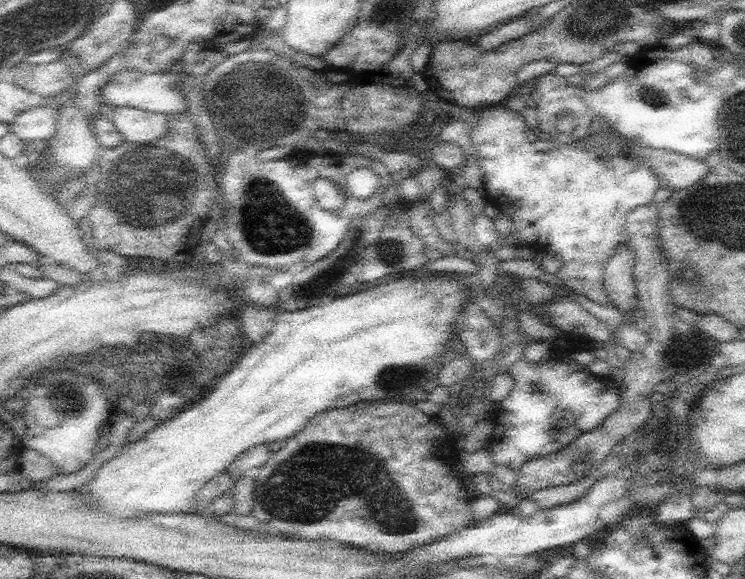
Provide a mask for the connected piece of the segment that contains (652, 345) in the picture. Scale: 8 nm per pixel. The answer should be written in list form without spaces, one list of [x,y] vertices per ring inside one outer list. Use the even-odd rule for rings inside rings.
[[[645,204],[637,206],[627,214],[625,228],[629,232],[629,246],[633,248],[633,260],[635,260],[635,286],[637,286],[637,306],[643,312],[643,326],[649,334],[649,344],[641,352],[631,352],[631,358],[627,360],[625,376],[621,378],[619,394],[621,404],[619,408],[609,414],[609,418],[597,426],[591,432],[581,434],[571,444],[567,444],[563,450],[549,454],[545,458],[529,460],[521,466],[517,472],[517,482],[511,484],[515,488],[517,498],[527,500],[537,490],[555,488],[555,486],[567,486],[573,484],[589,474],[593,474],[611,454],[611,448],[619,444],[627,434],[643,426],[647,418],[651,418],[653,402],[649,396],[655,392],[655,386],[659,382],[669,380],[673,374],[687,374],[691,370],[691,364],[697,366],[697,356],[701,356],[701,366],[711,364],[711,358],[717,354],[719,342],[715,342],[705,330],[699,330],[693,324],[679,322],[675,316],[677,306],[671,300],[669,282],[671,274],[667,270],[667,256],[659,244],[659,204]]]

